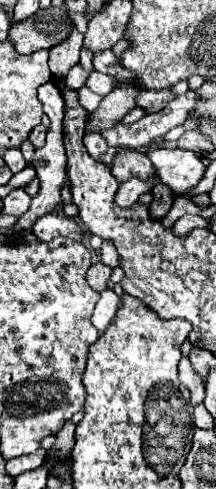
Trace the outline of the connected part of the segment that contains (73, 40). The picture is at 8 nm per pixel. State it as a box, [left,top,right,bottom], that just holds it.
[48,29,82,79]

